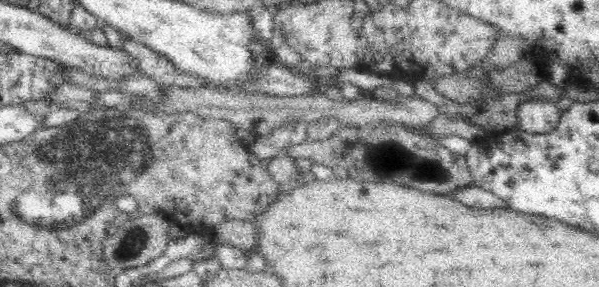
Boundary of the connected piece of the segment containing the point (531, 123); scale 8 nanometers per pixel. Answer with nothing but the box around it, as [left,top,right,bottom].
[518,100,562,134]

